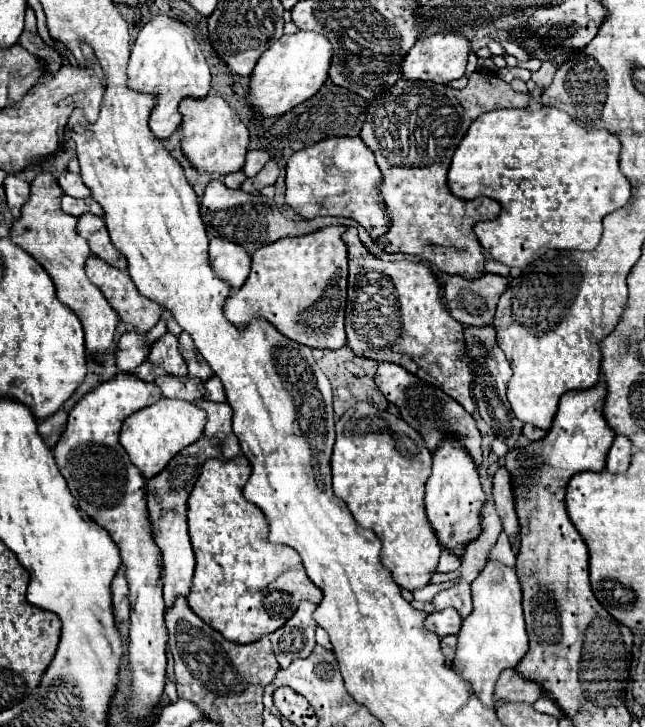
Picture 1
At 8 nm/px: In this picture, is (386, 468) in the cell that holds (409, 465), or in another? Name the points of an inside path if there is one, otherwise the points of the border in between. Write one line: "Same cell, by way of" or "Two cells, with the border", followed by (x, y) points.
Same cell, by way of (398, 460)

